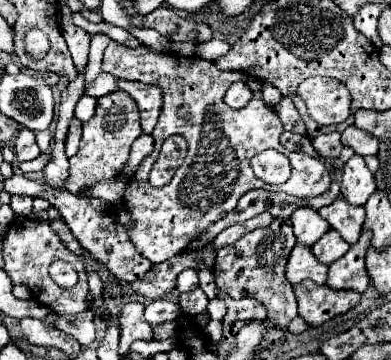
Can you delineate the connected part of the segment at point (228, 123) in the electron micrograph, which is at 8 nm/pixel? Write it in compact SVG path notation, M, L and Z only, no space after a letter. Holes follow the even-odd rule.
M111 41L105 49L101 69L113 75L115 79L153 83L163 89L163 109L159 115L159 123L153 129L155 149L149 157L143 159L139 169L133 173L135 183L127 183L127 191L123 195L123 205L131 215L127 225L129 239L133 247L151 263L163 263L165 259L181 253L191 239L199 237L209 225L213 225L223 215L233 211L239 199L251 189L285 191L299 199L317 197L329 189L331 177L321 159L301 152L289 152L279 143L283 131L281 119L271 107L263 103L261 91L257 91L243 109L231 109L223 101L227 85L231 81L247 79L247 73L221 71L215 67L215 63L197 57L153 53L145 45L129 49L115 41ZM171 135L181 135L187 141L187 159L181 171L193 169L193 195L179 193L185 189L183 187L175 189L175 181L171 181L171 185L165 185L161 189L155 189L149 183L151 165L155 163L163 141ZM265 149L275 149L283 153L289 159L290 165L293 165L293 175L289 177L287 183L267 185L253 175L249 159Z

